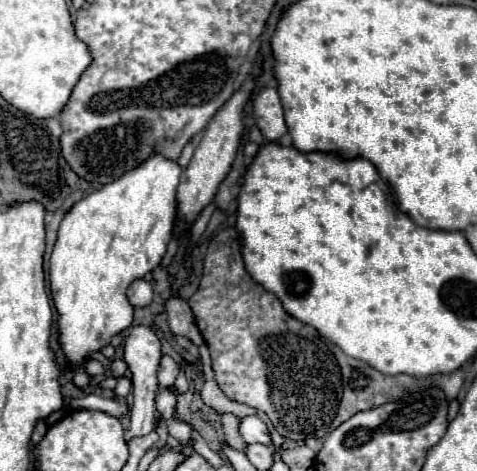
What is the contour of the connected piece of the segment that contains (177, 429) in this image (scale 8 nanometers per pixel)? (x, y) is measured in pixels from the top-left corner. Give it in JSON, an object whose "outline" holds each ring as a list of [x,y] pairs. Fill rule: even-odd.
{"outline":[[[169,419],[167,421],[167,427],[169,427],[169,435],[175,437],[181,445],[187,443],[187,439],[191,439],[191,427],[179,419]]]}

